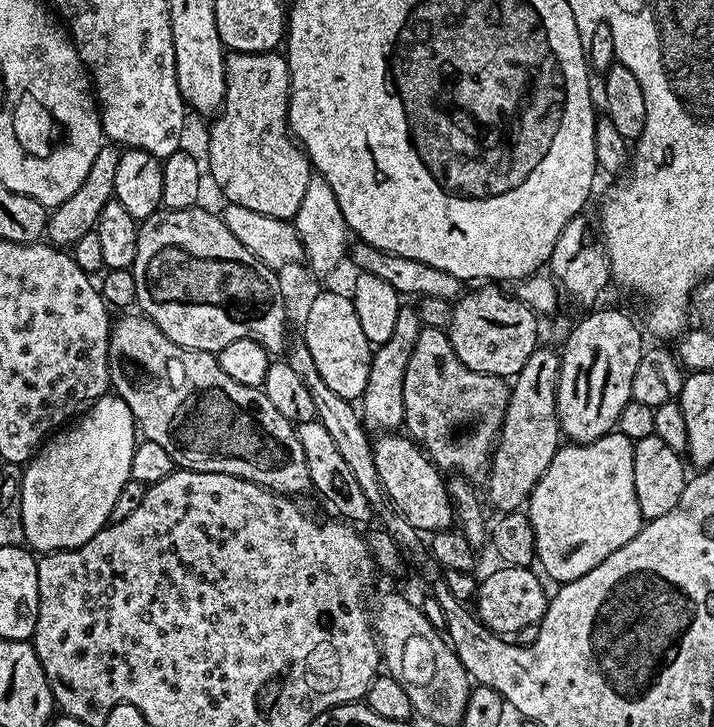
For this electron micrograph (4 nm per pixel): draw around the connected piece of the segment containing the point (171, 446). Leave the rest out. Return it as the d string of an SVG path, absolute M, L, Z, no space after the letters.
M132 314L121 315L124 317L113 323L108 337L108 379L115 395L130 406L130 414L134 414L143 439L158 442L158 446L170 454L173 465L180 468L230 474L281 494L309 491L306 454L302 454L296 425L278 414L263 390L234 382L234 378L222 370L219 359L213 353L183 348L170 342L170 338L166 338L166 334L162 334L162 330L158 330L156 323L147 316L128 315Z

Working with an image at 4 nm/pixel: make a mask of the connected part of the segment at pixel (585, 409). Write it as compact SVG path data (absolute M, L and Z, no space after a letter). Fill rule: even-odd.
M614 308L598 309L585 313L588 315L571 327L565 335L564 348L561 347L560 350L556 415L561 433L571 443L589 444L590 441L596 441L616 428L623 407L632 399L634 375L644 351L640 330L628 315Z

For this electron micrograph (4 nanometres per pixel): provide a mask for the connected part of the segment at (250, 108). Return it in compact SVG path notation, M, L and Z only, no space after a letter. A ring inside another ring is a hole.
M279 51L231 53L226 59L224 104L211 121L212 129L208 132L208 164L206 160L207 171L208 168L212 171L212 180L220 187L227 203L237 203L260 215L287 221L298 214L298 206L302 206L302 198L306 195L306 182L310 182L314 175L303 147L294 139L288 126L289 94L288 62Z

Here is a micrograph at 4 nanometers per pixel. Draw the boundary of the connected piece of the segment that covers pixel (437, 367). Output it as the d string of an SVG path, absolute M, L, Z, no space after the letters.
M421 327L402 382L403 427L445 473L483 477L504 421L509 391L505 377L482 374L462 363L445 329Z

